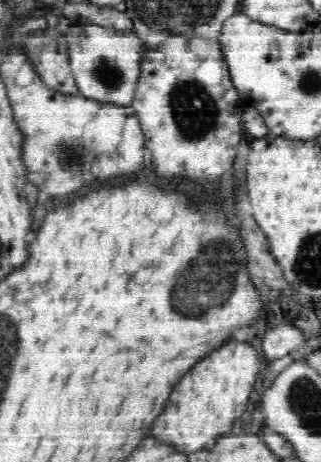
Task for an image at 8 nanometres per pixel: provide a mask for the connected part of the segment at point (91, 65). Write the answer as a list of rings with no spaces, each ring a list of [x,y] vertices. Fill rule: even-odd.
[[[72,24],[63,33],[70,68],[81,95],[100,102],[131,106],[140,76],[141,43],[131,32],[118,32],[98,25]]]

